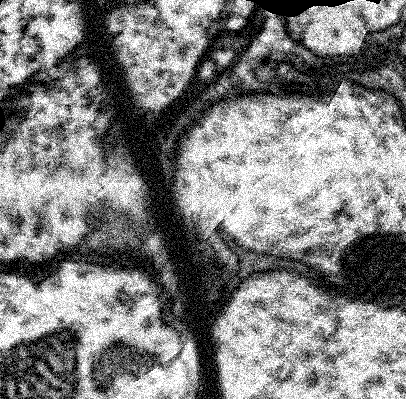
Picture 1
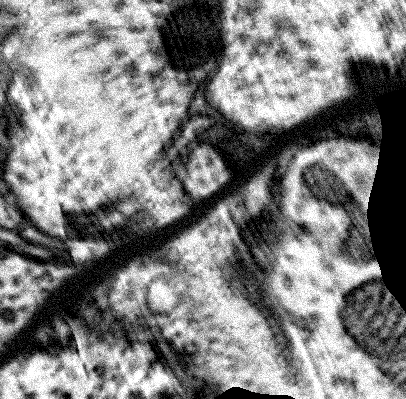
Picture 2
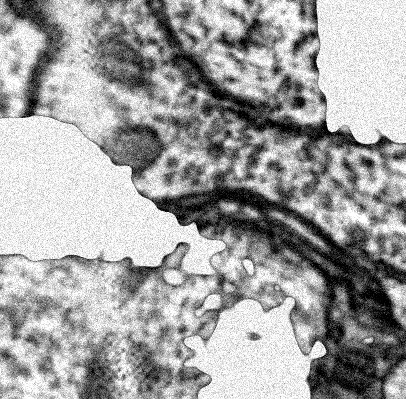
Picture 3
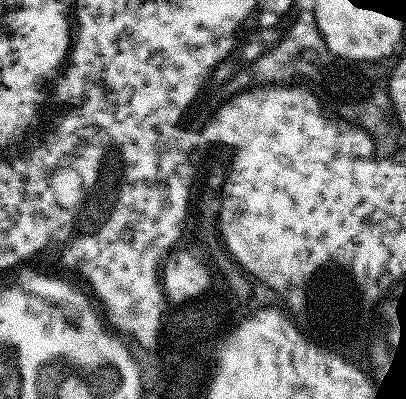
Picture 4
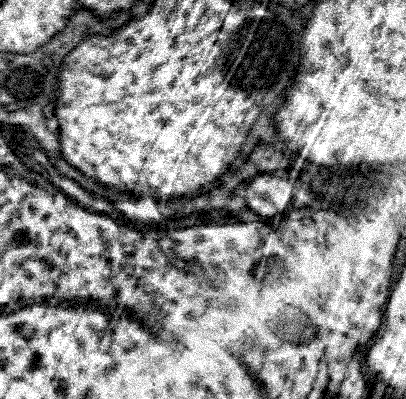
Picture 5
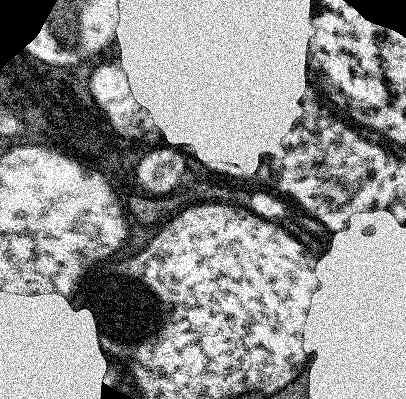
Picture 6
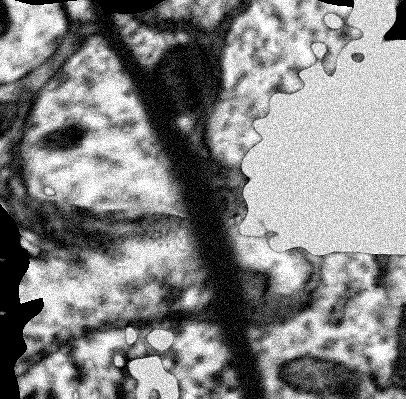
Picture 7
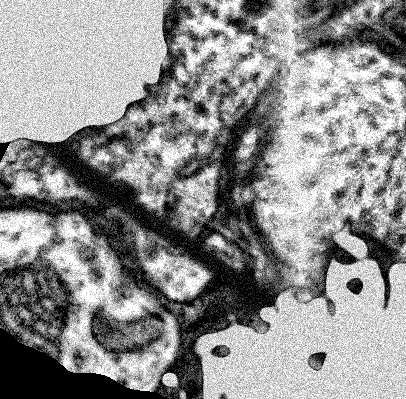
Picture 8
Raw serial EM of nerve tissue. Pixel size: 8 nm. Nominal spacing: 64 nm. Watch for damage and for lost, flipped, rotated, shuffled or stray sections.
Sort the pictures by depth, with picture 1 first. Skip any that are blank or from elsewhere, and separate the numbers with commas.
1, 4, 2, 8, 6, 5, 3, 7

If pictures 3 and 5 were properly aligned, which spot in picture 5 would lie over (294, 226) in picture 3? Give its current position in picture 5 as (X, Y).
(88, 199)

